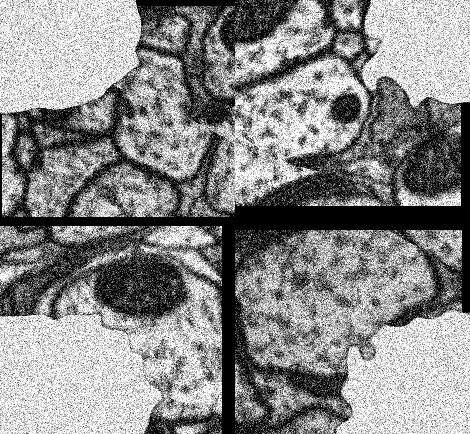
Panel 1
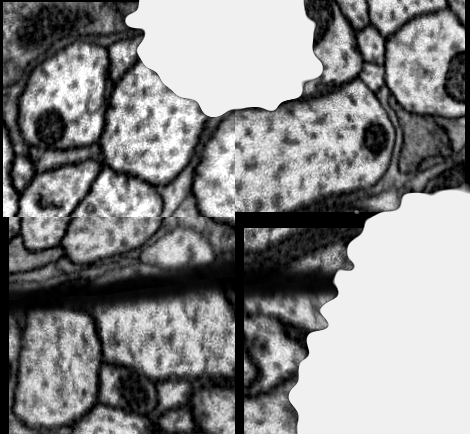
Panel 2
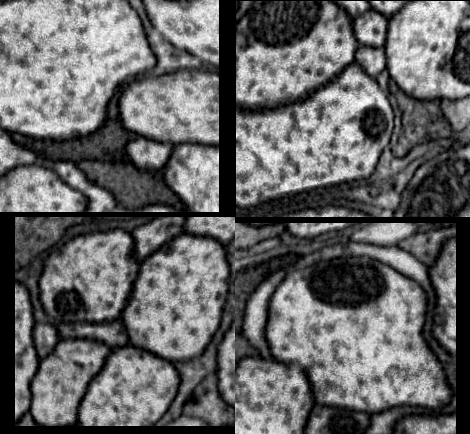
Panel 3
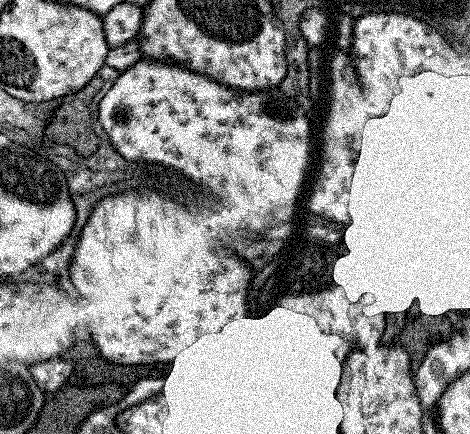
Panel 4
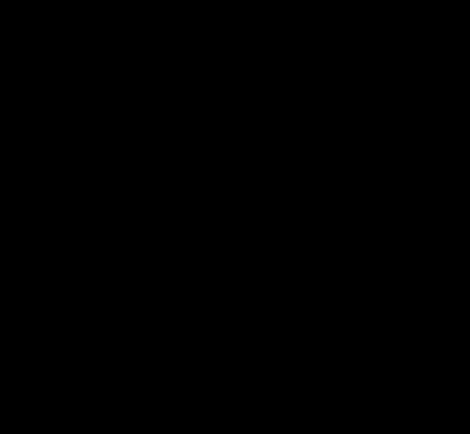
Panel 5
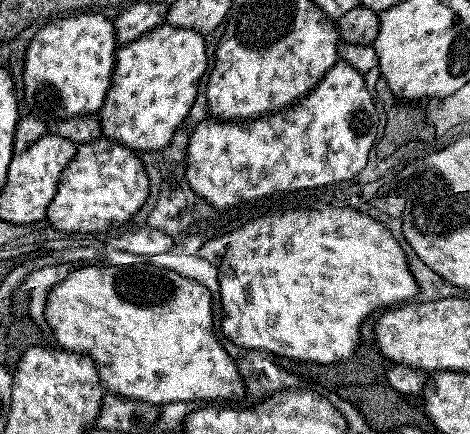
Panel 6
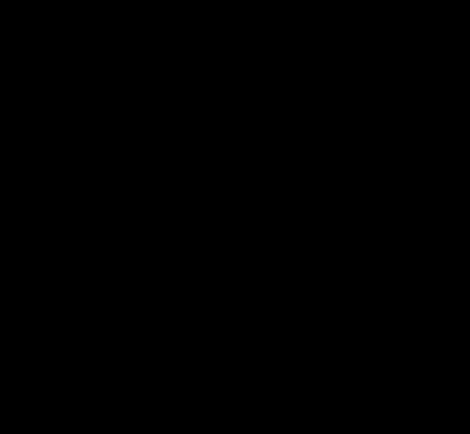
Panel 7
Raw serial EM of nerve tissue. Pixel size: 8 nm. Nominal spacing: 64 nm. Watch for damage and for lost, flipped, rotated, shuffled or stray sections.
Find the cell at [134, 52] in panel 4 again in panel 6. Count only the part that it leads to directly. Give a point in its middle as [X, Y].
[364, 58]

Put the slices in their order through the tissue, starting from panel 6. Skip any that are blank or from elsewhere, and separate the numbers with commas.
6, 3, 2, 1, 4

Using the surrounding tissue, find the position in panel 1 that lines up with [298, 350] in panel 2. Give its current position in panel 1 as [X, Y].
[296, 394]

